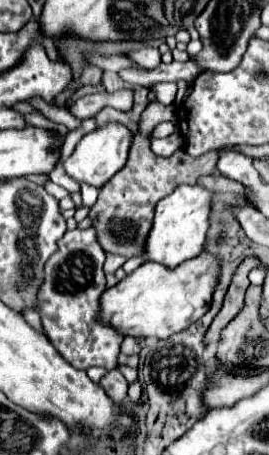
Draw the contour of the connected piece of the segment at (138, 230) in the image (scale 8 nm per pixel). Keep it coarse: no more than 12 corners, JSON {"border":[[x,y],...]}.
{"border":[[147,105],[125,167],[89,211],[105,253],[143,255],[157,201],[215,173],[201,157],[151,151],[175,105]]}

